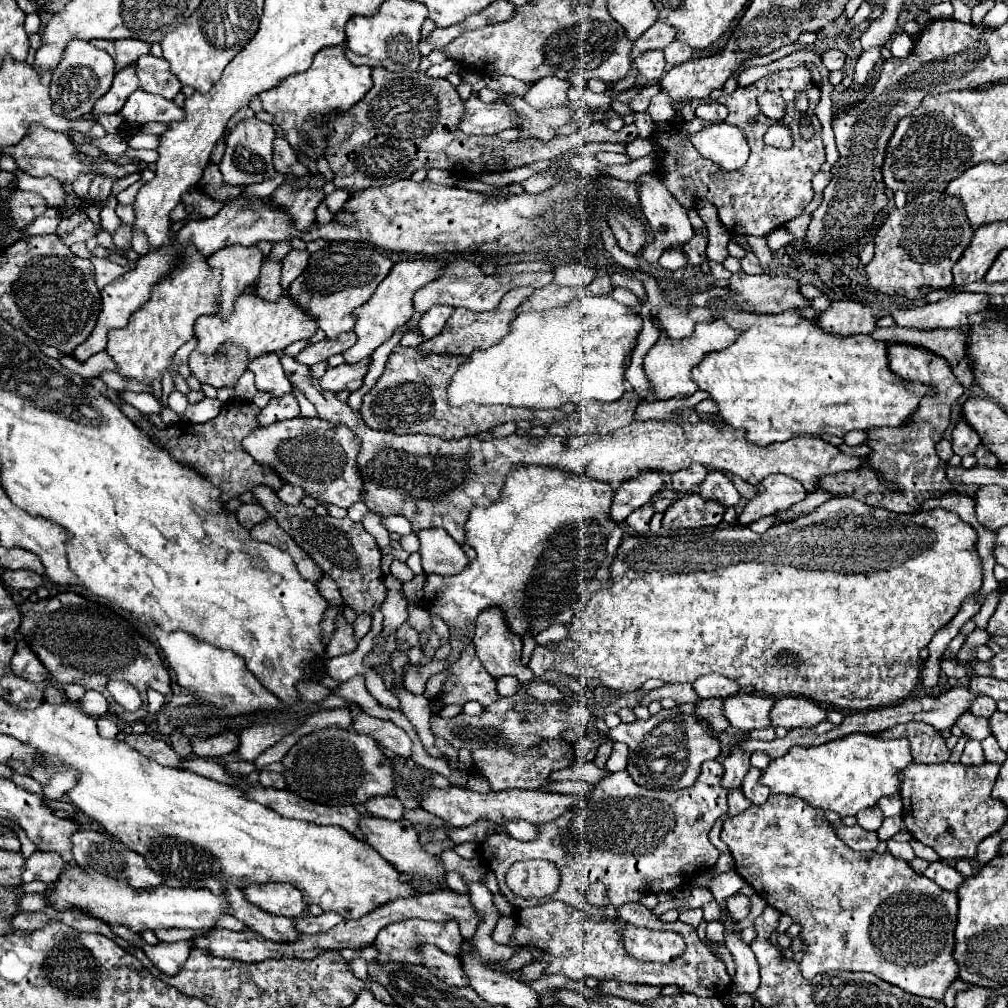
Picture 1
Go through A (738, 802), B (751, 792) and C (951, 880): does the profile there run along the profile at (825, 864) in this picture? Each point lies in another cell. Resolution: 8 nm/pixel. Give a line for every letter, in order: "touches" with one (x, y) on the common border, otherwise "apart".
A: touches (741, 812)
B: touches (761, 804)
C: touches (938, 884)

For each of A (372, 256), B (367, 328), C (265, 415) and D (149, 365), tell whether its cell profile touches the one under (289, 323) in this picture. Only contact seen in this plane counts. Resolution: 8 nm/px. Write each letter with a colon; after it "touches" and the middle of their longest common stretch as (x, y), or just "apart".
A: touches (302, 309)
B: apart
C: apart
D: touches (201, 316)

